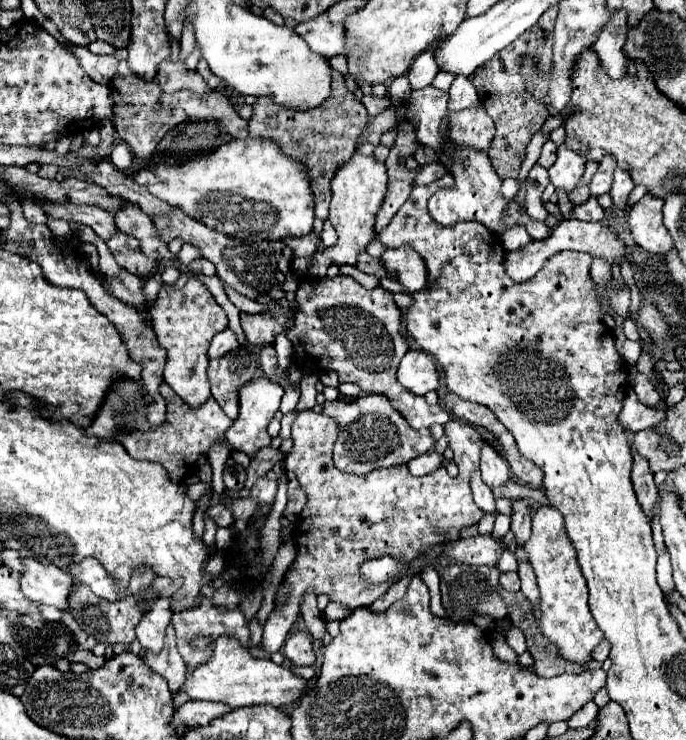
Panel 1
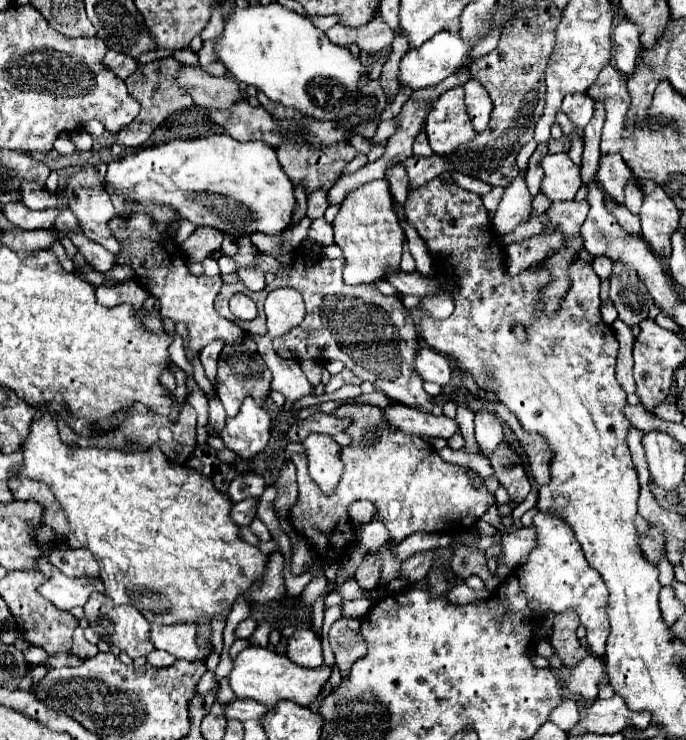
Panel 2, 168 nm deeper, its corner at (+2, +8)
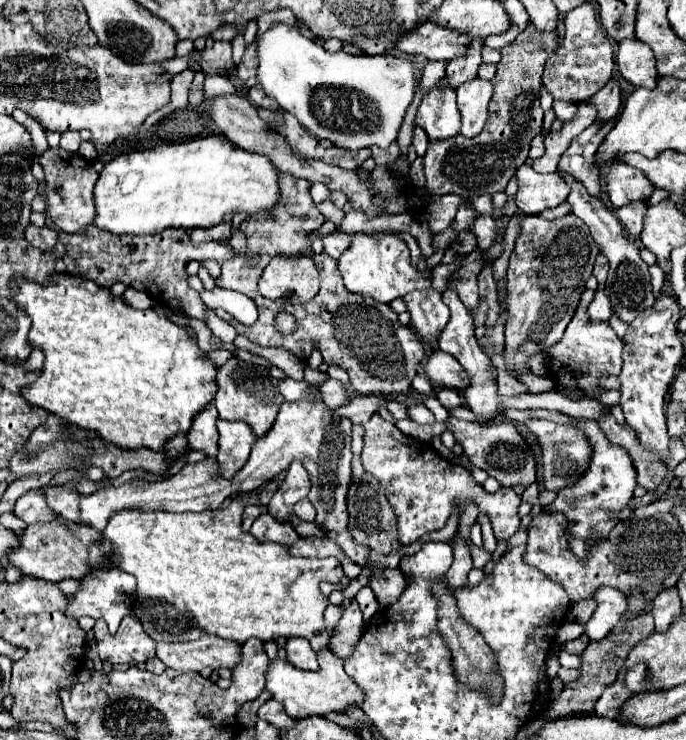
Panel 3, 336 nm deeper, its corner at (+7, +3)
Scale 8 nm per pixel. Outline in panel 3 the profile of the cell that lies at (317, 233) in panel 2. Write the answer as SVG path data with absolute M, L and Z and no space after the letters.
M336 231L336 233L324 237L326 253L334 259L340 259L340 255L350 247L350 243L352 243L352 235L348 235L344 231Z

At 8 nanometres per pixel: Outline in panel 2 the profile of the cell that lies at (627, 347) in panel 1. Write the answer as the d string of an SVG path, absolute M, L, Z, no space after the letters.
M601 256L601 258L595 258L595 260L593 260L593 268L595 268L595 272L597 272L597 276L599 276L601 280L607 280L607 278L611 276L613 262L611 262L609 258Z

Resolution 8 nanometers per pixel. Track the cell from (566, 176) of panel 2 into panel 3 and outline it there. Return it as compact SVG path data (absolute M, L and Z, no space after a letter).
M522 165L516 171L518 193L516 205L524 215L536 215L544 209L558 207L568 197L568 185L558 173L536 173L530 165Z

